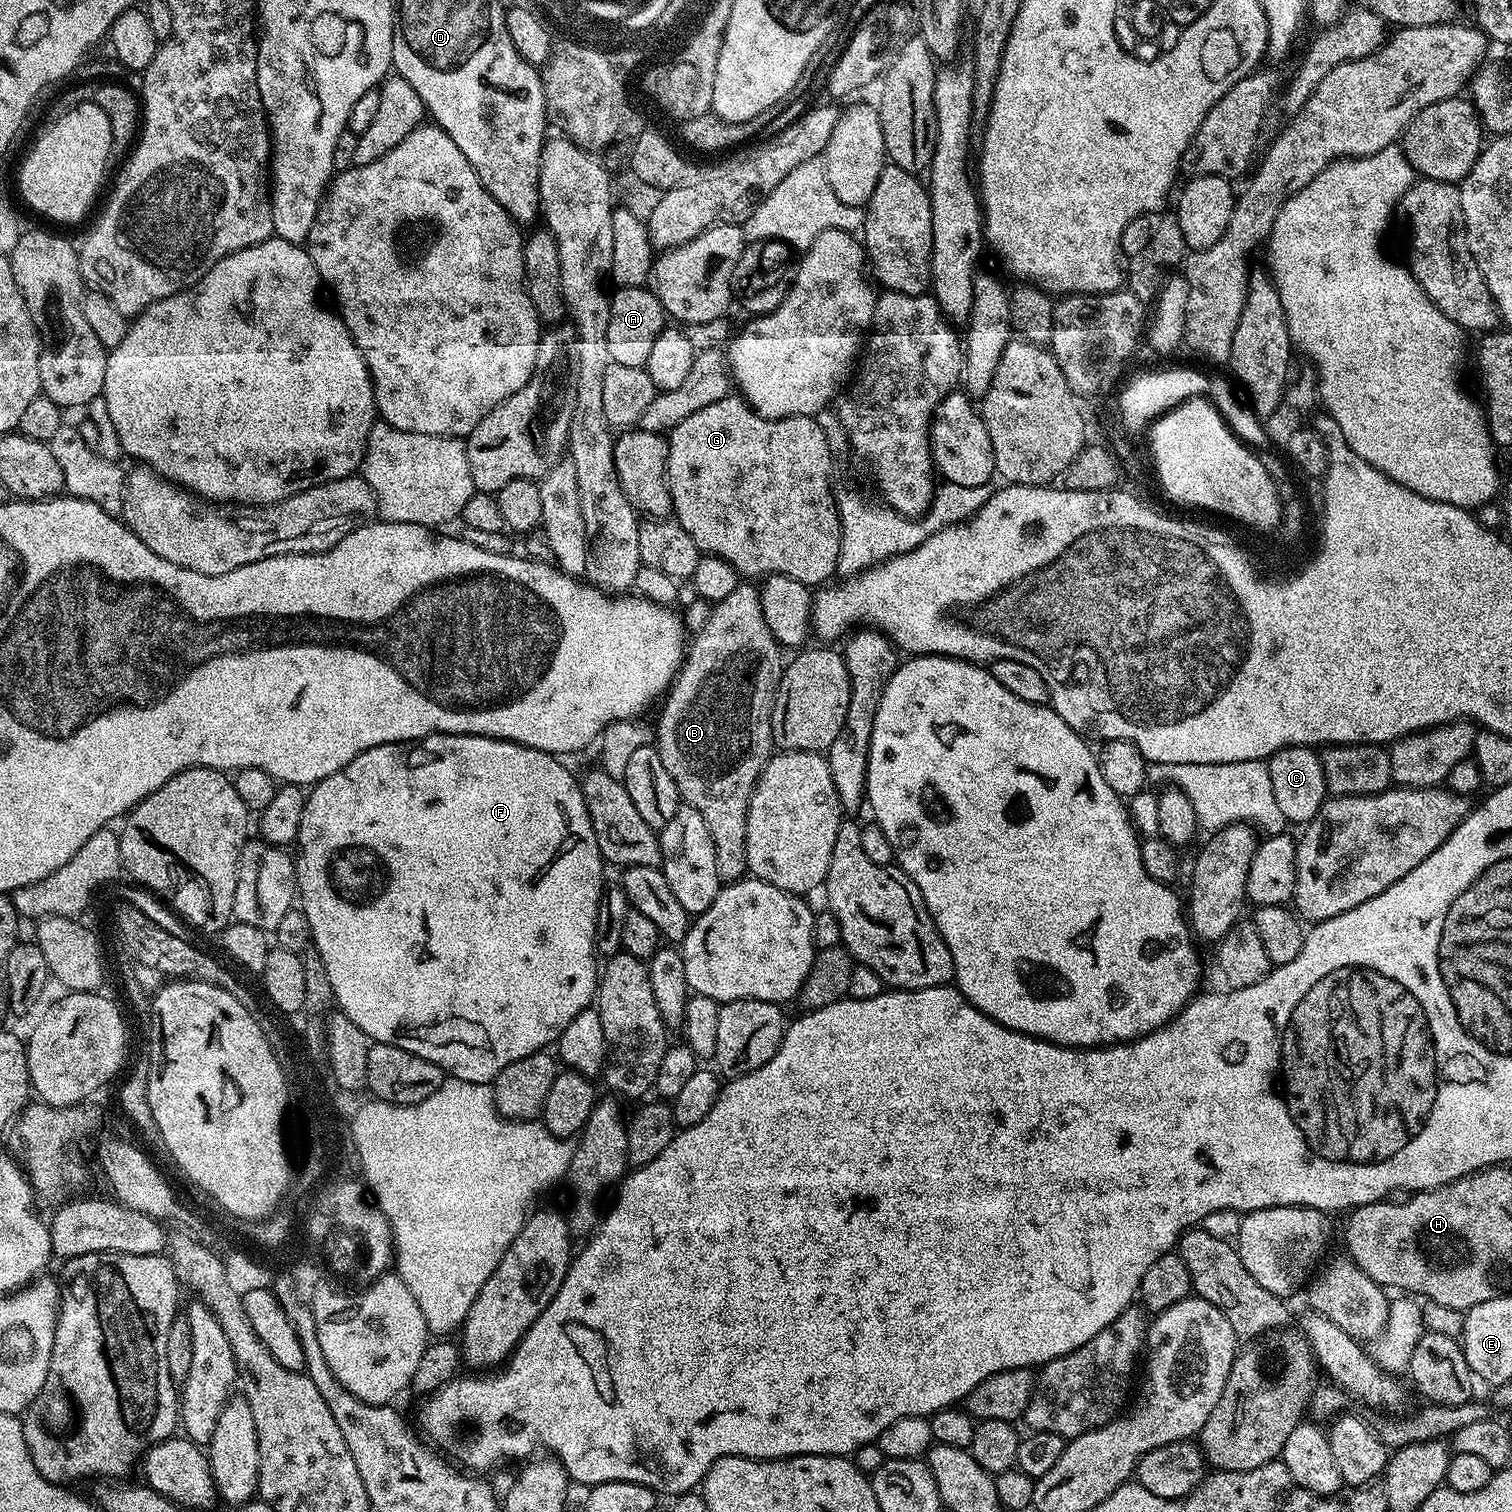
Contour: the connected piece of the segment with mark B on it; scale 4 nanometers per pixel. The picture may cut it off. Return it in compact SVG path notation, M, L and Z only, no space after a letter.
M755 583L737 584L734 594L715 601L711 607L712 613L706 627L691 637L683 665L666 693L660 721L654 724L654 747L662 758L662 766L666 766L670 778L674 778L674 786L681 801L687 807L698 810L698 814L702 814L702 822L706 822L706 830L710 830L718 878L724 884L732 884L736 880L745 879L748 872L748 803L762 770L774 755L772 707L780 676L784 673L785 661L780 660L782 649L770 634L770 626L766 626Z

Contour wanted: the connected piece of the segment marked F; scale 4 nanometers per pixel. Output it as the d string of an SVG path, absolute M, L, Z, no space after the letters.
M437 732L435 736L425 736L419 742L374 746L355 756L349 764L342 766L342 770L311 785L302 810L302 826L298 830L294 845L298 907L303 912L312 931L311 943L315 944L318 954L322 958L322 966L326 966L326 978L330 978L335 1007L343 1012L346 1018L350 1018L350 1022L354 1022L354 1026L358 1026L358 1030L365 1032L369 1041L377 1044L402 1046L402 1050L410 1050L410 1054L418 1054L418 1058L426 1058L430 1062L434 1062L445 1074L457 1080L491 1085L498 1073L506 1070L506 1066L510 1066L510 1062L518 1062L518 1058L526 1058L530 1054L545 1051L549 1046L555 1045L566 1030L566 1026L570 1026L570 1022L574 1022L574 1018L578 1018L578 1014L583 1008L587 1008L593 1003L598 987L598 964L596 968L598 957L594 930L598 918L600 895L604 893L606 887L606 881L604 881L606 861L598 850L598 842L594 838L594 826L590 826L590 814L586 810L586 802L580 789L580 780L572 777L571 770L560 760L563 759L557 758L551 752L527 748L509 740L495 740L489 736L455 736Z

